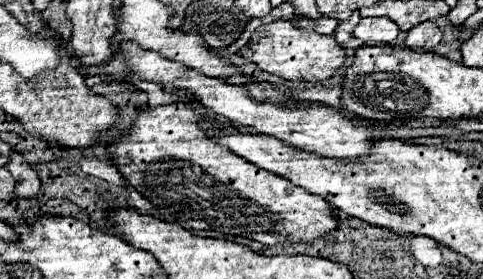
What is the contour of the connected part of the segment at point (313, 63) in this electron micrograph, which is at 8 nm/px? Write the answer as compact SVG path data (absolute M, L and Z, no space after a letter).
M277 20L273 24L265 24L259 30L255 30L249 42L239 50L239 54L247 62L257 64L263 72L275 74L283 80L295 80L295 82L327 80L345 62L345 50L335 42L333 36L321 36L313 30L299 30L287 20Z

